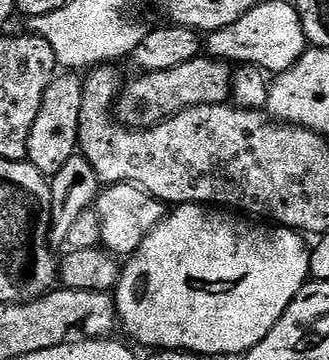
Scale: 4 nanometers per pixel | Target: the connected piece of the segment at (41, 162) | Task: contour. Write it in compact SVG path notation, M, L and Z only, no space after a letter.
M59 73L45 89L45 97L41 101L41 113L37 113L37 121L33 121L33 129L29 129L26 162L31 163L43 175L53 177L61 173L65 161L69 161L79 151L79 122L81 121L81 105L83 104L83 79L75 73Z

